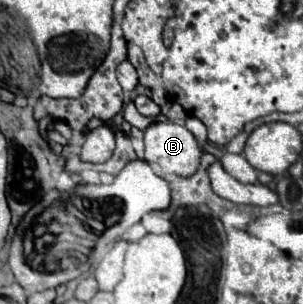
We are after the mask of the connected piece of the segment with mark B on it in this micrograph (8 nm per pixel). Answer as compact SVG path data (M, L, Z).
M152 123L144 131L146 161L158 163L164 173L190 177L200 167L200 145L194 135L178 123Z

